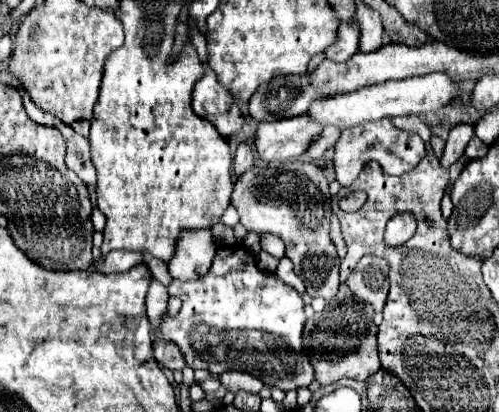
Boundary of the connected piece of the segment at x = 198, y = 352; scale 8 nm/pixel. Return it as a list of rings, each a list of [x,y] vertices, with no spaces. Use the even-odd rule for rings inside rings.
[[[221,246],[217,248],[217,256],[213,260],[211,270],[197,278],[197,280],[173,280],[167,286],[171,296],[179,296],[183,300],[183,306],[177,316],[163,316],[161,332],[159,336],[167,342],[175,342],[181,352],[185,354],[187,364],[197,370],[209,370],[215,376],[227,372],[227,370],[245,370],[257,378],[261,378],[267,386],[277,386],[281,390],[297,390],[301,386],[309,386],[313,382],[313,368],[303,352],[301,344],[301,330],[305,324],[305,312],[303,312],[303,300],[297,290],[287,286],[283,280],[279,280],[273,274],[265,274],[257,268],[255,256],[243,248],[243,246]],[[227,330],[259,330],[269,334],[271,342],[227,342]]]

